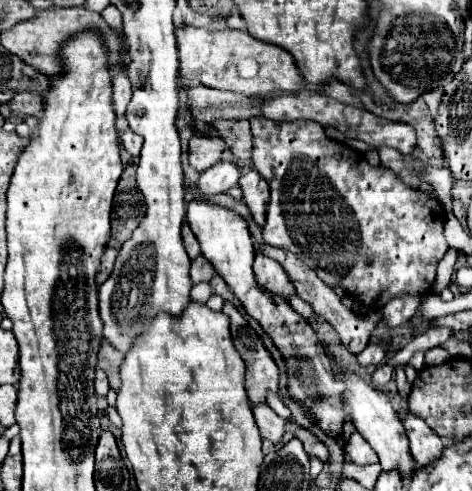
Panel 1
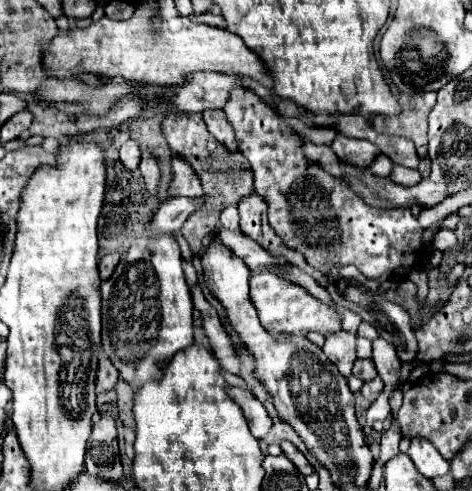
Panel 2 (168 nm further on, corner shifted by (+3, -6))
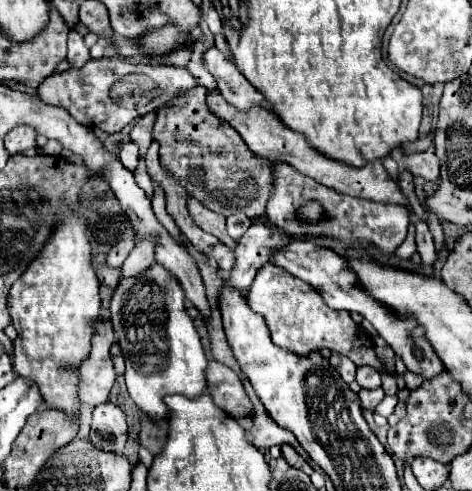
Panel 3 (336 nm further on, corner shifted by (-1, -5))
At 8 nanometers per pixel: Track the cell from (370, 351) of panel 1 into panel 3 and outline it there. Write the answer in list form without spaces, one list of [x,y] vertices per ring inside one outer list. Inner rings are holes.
[[[359,367],[355,381],[357,381],[361,387],[365,387],[365,389],[381,387],[381,375],[379,375],[373,367]]]

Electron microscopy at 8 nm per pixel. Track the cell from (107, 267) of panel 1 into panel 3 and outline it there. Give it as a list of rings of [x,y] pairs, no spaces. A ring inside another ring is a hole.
[[[123,239],[119,241],[107,255],[107,265],[109,267],[121,267],[123,261],[127,259],[127,255],[131,253],[131,247],[135,247],[135,241],[133,239]]]

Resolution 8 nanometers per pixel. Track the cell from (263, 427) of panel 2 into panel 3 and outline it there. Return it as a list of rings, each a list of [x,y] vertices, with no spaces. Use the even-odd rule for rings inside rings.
[[[213,359],[207,365],[207,393],[213,397],[213,403],[231,417],[251,419],[251,401],[241,379],[227,365]]]

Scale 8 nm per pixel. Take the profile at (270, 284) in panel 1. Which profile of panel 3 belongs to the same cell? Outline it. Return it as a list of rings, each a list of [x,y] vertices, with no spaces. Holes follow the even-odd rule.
[[[269,263],[263,265],[257,271],[257,277],[255,277],[251,289],[247,291],[245,299],[247,299],[247,305],[255,313],[263,315],[275,345],[279,345],[287,351],[293,351],[295,355],[301,355],[301,357],[311,355],[321,349],[329,349],[333,353],[349,357],[357,367],[369,365],[369,367],[377,369],[379,373],[387,371],[387,367],[375,355],[373,339],[369,337],[369,333],[365,329],[363,329],[363,339],[361,339],[361,325],[357,325],[347,311],[335,311],[335,309],[327,307],[323,303],[323,299],[319,299],[317,291],[313,291],[301,279],[287,275],[287,271],[283,271],[281,267],[275,267]]]

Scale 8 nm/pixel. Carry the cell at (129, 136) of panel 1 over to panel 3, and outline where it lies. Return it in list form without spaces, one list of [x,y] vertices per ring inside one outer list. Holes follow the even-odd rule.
[[[123,143],[121,151],[119,151],[119,159],[121,163],[129,169],[129,171],[135,171],[137,167],[137,145],[135,143]]]

